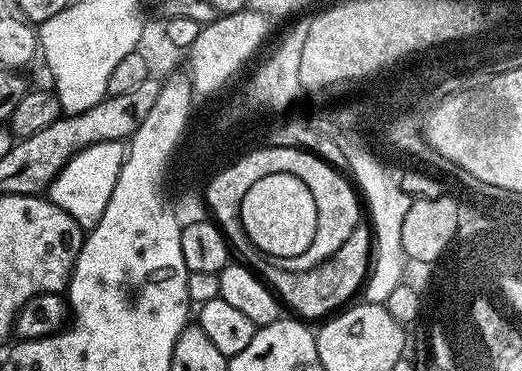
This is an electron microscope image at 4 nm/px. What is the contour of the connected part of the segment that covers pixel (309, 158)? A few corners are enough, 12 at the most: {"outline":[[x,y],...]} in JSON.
{"outline":[[265,145],[276,172],[304,178],[314,238],[288,268],[340,258],[362,225],[361,199],[336,166],[304,148]]}

